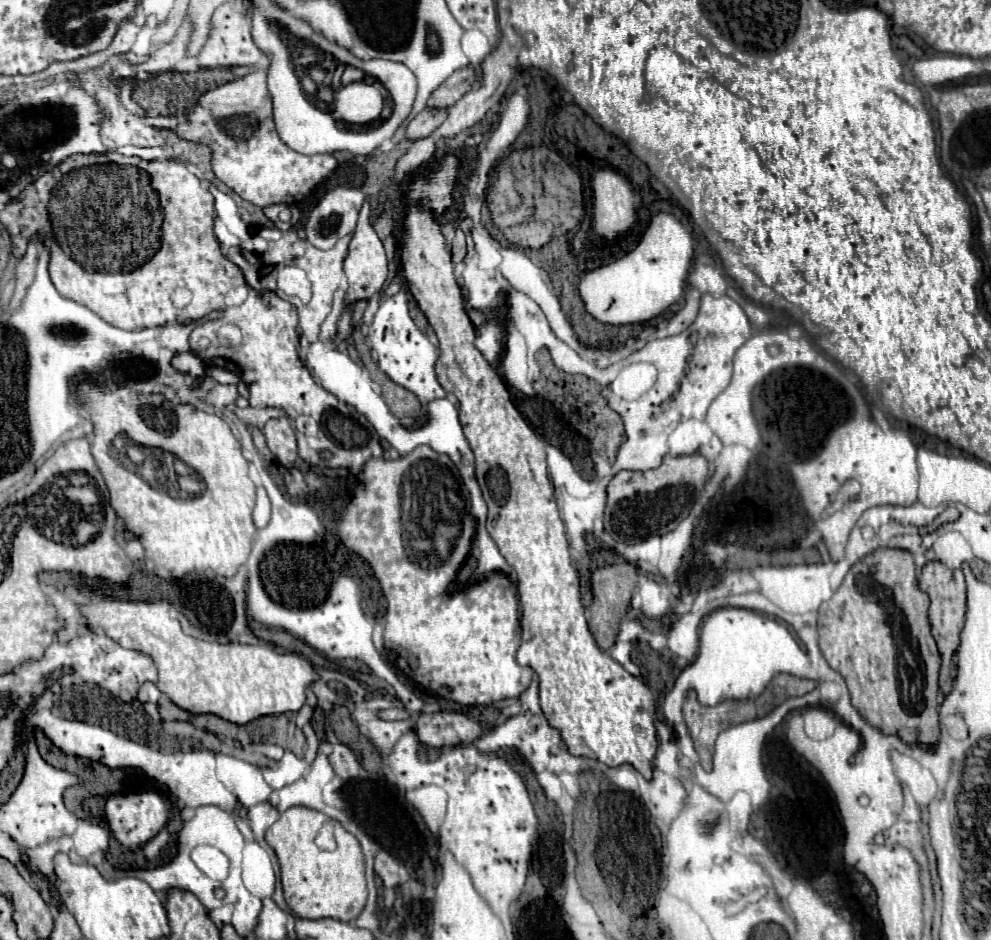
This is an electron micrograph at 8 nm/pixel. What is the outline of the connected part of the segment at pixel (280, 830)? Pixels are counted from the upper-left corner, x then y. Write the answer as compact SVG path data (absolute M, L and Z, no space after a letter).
M294 806L280 814L276 824L268 828L266 842L274 848L280 862L280 880L284 888L284 898L288 908L308 920L334 918L340 922L350 922L360 916L366 906L366 876L364 876L364 856L360 850L360 842L344 830L340 822L334 820L336 828L336 850L320 850L314 840L324 822L330 818L316 810Z

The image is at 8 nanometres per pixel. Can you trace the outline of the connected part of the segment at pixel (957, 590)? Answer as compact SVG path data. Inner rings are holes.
M928 562L922 568L922 574L918 578L920 588L930 596L930 610L928 618L932 624L932 636L938 644L938 650L942 654L942 672L948 674L948 666L952 664L952 656L960 644L960 632L964 626L964 612L966 612L966 584L962 570L952 570L944 566L942 562Z

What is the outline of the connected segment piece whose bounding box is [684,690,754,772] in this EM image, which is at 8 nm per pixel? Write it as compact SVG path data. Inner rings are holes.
M690 690L684 702L684 720L694 742L694 748L700 756L700 764L706 772L712 770L714 742L718 734L734 724L748 722L752 718L752 700L746 702L722 702L714 708L702 706L696 700L696 694Z

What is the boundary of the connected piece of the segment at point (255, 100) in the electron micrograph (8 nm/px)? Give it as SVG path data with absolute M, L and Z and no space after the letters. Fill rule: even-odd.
M250 72L244 78L214 88L198 100L196 108L178 120L178 136L212 148L212 168L220 182L240 198L266 208L272 204L296 204L334 168L334 156L304 156L290 150L276 134L272 100L266 88L266 72Z

